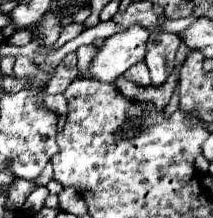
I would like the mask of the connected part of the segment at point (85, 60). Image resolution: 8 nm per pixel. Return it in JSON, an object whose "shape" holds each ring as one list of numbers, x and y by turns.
{"shape":[[90,46,78,48,76,54,78,54,78,70,86,72,90,68,90,64,92,64,92,58,94,58,94,54,90,54]]}

